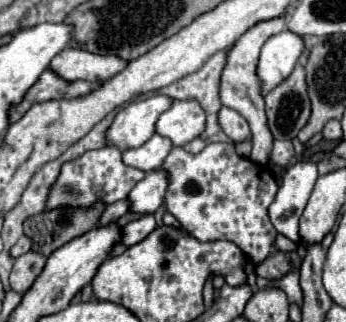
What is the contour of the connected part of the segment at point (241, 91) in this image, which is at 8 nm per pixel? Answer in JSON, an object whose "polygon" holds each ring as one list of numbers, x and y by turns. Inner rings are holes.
{"polygon":[[277,16,275,20,263,20,255,26,251,26,243,36,239,36,239,40,229,48,227,52,227,62,221,74,221,88,219,88,219,100,223,106,237,110,251,128,253,134,253,152,251,152,251,160,257,164,267,164,269,162,269,150,273,144,273,136,267,128,267,118,265,118,265,106,263,106,263,96,261,96,261,86,259,80,255,76,255,66,259,60,259,50,261,46,267,42,267,38,271,38,273,34,279,34,285,30,285,16]]}

